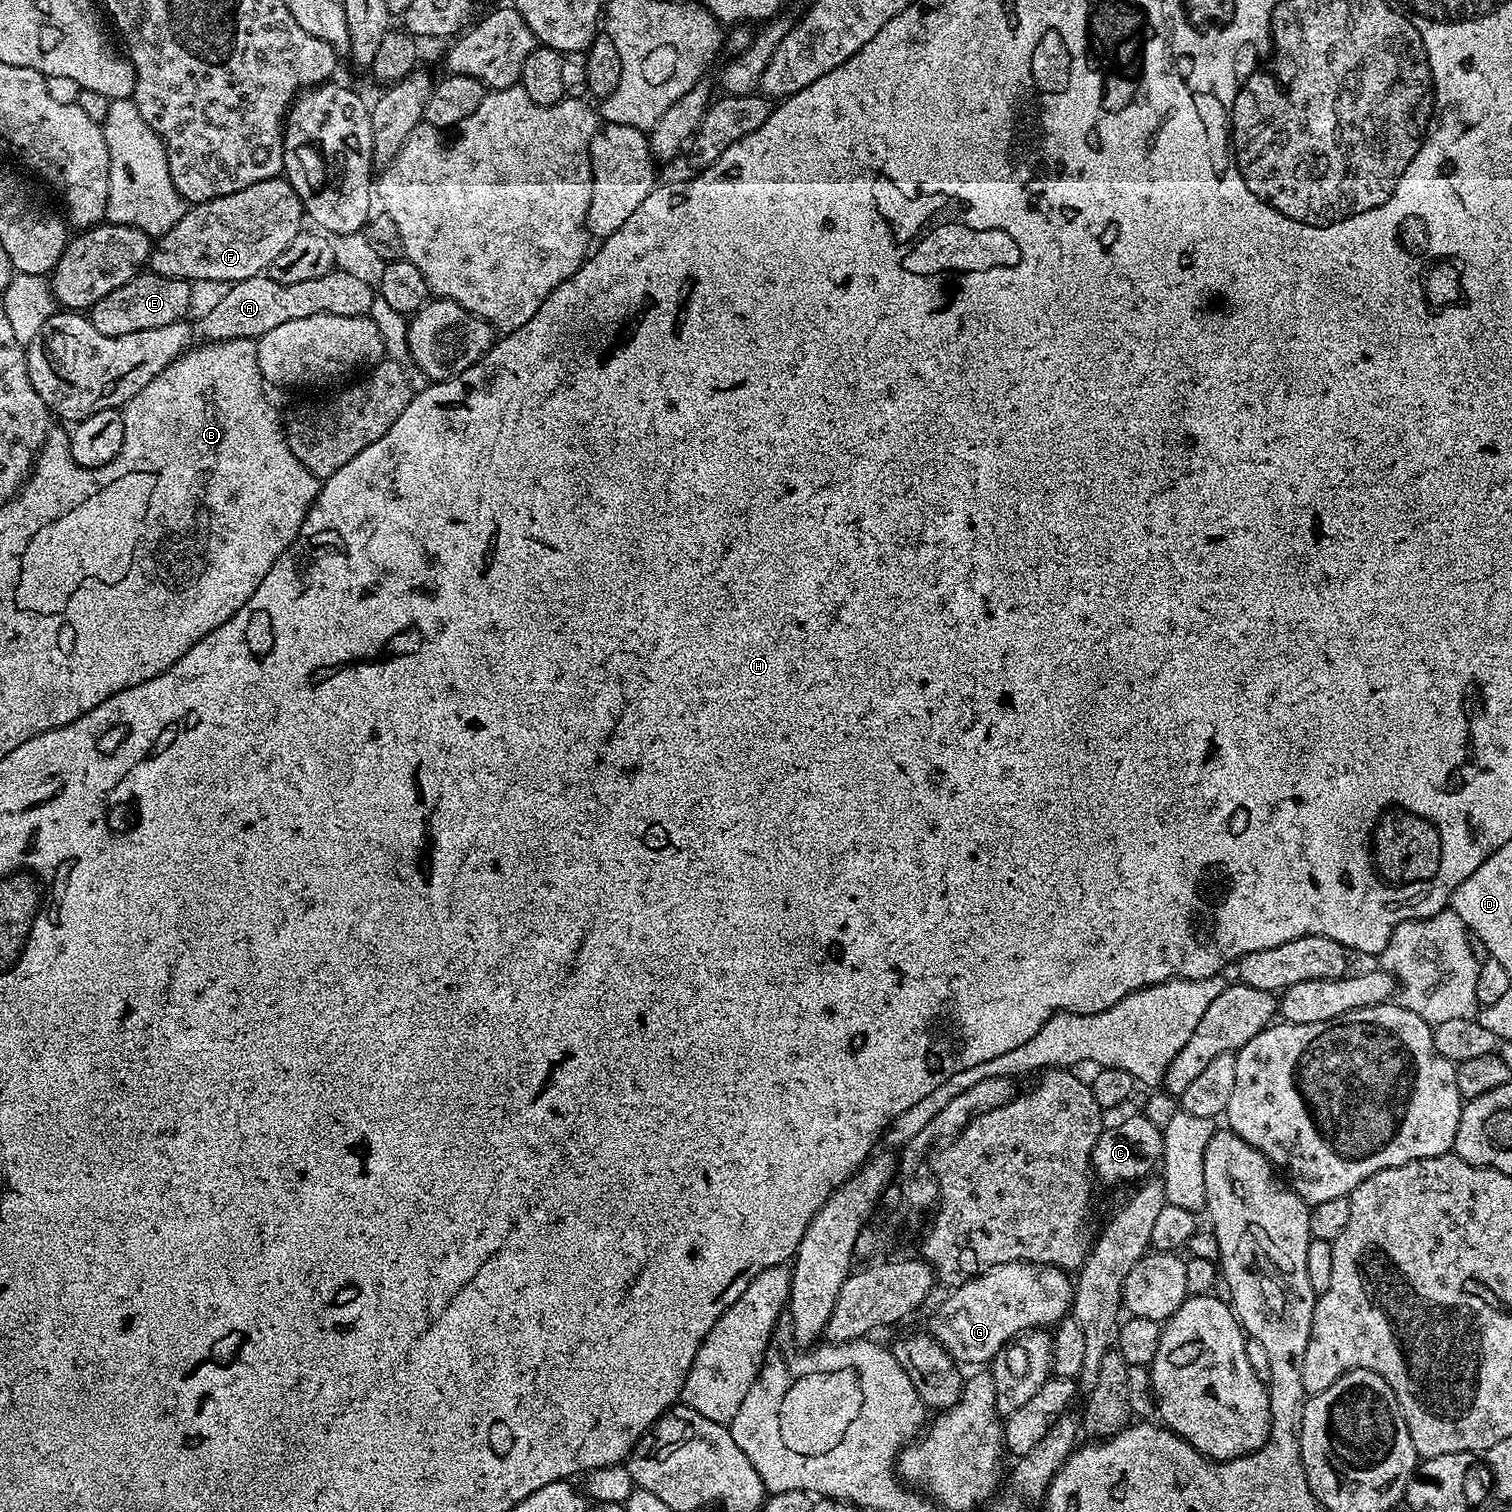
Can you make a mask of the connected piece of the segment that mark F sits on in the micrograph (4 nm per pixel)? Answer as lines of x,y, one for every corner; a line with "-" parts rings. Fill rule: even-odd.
287,179
254,182
254,186
246,186
246,190
238,190
222,198
191,205
184,211
182,218
170,224
153,243
147,267
166,278
189,282
208,280
233,284
244,281
246,278
267,273
270,262
274,262
274,258
278,258
278,254
282,254
282,250
286,250
286,246
294,242
296,235
302,231
303,224
300,223
305,223
305,220
302,202
295,190
288,185

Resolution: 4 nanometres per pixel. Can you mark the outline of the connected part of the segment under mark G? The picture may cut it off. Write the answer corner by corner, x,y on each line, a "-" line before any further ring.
1010,1262
986,1269
973,1280
967,1280
959,1288
951,1289
947,1294
949,1296
941,1302
940,1309
932,1316
931,1336
952,1355
952,1359
957,1364
984,1366
984,1363
987,1365
992,1362
997,1354
1012,1344
1021,1334
1047,1329
1065,1319
1072,1306
1074,1280
1065,1269
1053,1268
1050,1264

